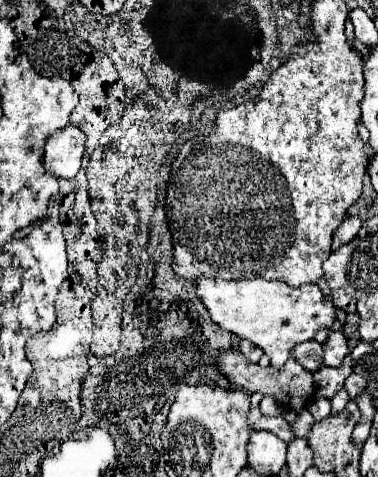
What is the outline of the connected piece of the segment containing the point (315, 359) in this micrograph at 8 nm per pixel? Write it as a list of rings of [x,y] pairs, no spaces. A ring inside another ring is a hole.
[[[310,340],[310,342],[304,342],[300,346],[296,346],[292,350],[292,358],[296,358],[298,364],[302,364],[308,372],[316,372],[324,360],[322,360],[322,344],[316,342],[316,340]]]

